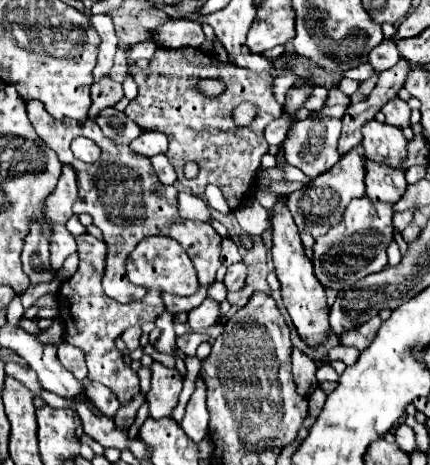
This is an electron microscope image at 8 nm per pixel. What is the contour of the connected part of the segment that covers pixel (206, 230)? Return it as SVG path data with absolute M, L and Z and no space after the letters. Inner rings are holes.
M25 100L29 120L39 134L39 138L57 152L59 160L63 164L75 166L77 178L79 178L79 198L73 206L75 214L91 214L93 224L103 232L103 240L107 244L107 266L103 274L103 290L109 298L117 302L131 302L131 300L141 300L145 296L145 290L139 290L139 286L131 286L127 282L127 274L123 270L127 254L135 248L137 242L141 242L145 236L169 236L179 240L179 244L185 248L189 258L195 264L195 270L199 274L199 292L187 298L179 298L179 304L165 304L169 312L189 312L191 308L199 306L203 298L207 296L209 286L215 282L215 272L221 266L221 236L205 222L193 222L193 220L183 220L177 216L177 188L175 186L165 186L159 182L155 170L151 170L151 162L147 156L141 156L133 152L129 146L117 146L109 138L103 136L99 126L93 120L55 120L39 100ZM77 136L91 138L97 142L97 146L103 150L103 156L95 164L85 164L77 160L71 152L71 140Z

